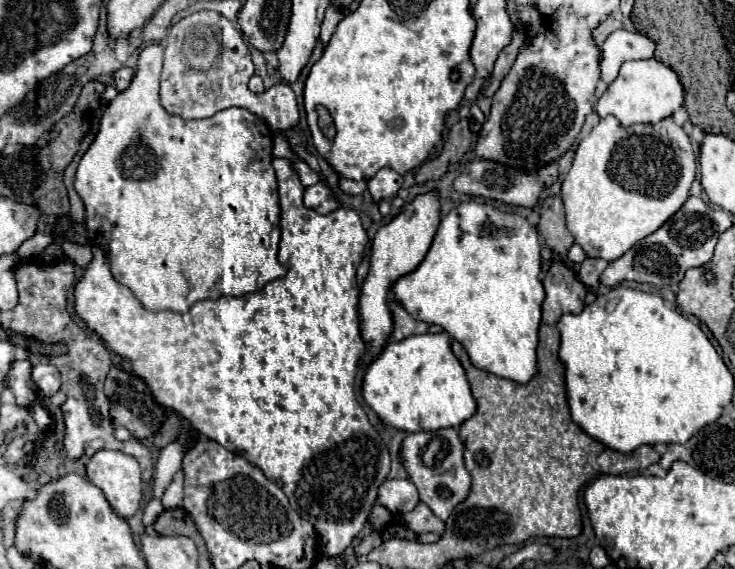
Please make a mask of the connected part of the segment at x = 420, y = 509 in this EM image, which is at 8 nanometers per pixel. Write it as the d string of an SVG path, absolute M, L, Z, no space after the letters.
M418 503L418 507L406 515L402 515L402 521L406 523L408 529L412 529L414 533L424 533L424 531L432 531L432 533L444 533L444 523L430 511L428 505Z

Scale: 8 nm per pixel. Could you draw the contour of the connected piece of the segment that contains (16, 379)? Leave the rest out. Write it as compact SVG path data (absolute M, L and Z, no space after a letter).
M28 359L24 361L12 361L12 367L6 375L6 385L14 393L16 403L20 407L28 407L36 397L36 385L30 379L32 363Z

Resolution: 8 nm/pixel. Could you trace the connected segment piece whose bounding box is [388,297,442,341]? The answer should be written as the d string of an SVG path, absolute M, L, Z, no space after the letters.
M390 297L388 307L394 317L394 333L390 341L400 341L400 339L406 339L408 335L418 335L418 333L440 333L442 331L442 327L438 325L428 325L428 323L422 323L410 317L408 311L404 311L404 307L400 307L400 303L396 303L394 297Z

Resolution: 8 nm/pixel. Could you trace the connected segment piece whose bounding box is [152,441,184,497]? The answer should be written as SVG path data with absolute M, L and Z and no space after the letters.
M170 443L160 451L158 463L156 463L156 479L154 479L154 493L152 497L162 497L166 487L170 485L174 473L180 469L184 457L184 447L180 443Z

